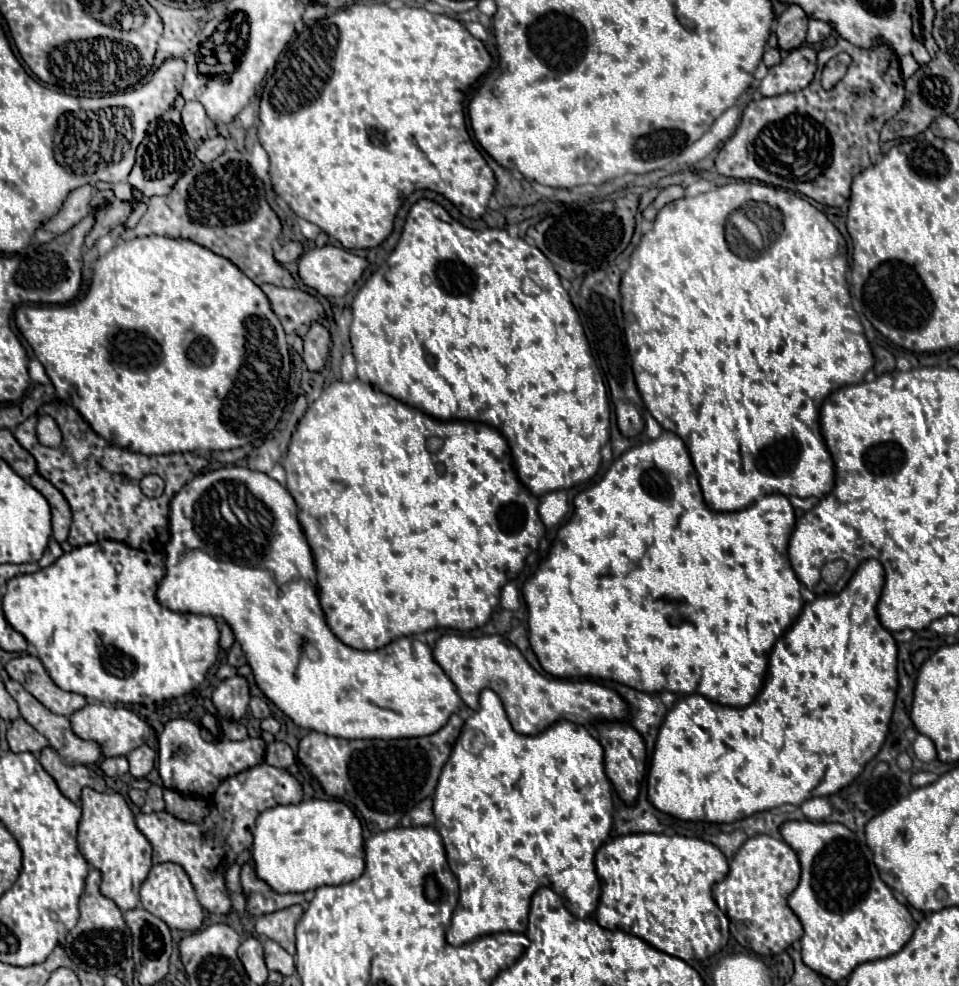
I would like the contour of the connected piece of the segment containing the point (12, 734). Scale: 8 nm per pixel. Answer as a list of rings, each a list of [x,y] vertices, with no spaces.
[[[22,718],[10,724],[8,744],[12,752],[30,752],[34,756],[40,756],[40,752],[50,746],[48,740],[40,732],[36,732],[30,724],[26,724]]]

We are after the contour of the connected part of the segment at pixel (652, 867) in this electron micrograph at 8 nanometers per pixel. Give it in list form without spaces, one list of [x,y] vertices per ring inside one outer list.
[[[628,834],[618,836],[596,852],[596,872],[602,882],[602,896],[596,922],[606,930],[628,932],[660,952],[680,960],[704,960],[726,946],[730,938],[728,917],[716,906],[712,886],[728,874],[724,854],[710,842],[680,834]]]

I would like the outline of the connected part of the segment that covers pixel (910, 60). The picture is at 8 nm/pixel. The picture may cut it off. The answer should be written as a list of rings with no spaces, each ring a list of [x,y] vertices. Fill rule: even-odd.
[[[906,54],[906,56],[900,56],[900,68],[902,68],[904,78],[908,78],[918,70],[918,62],[916,62],[916,58],[912,54]]]

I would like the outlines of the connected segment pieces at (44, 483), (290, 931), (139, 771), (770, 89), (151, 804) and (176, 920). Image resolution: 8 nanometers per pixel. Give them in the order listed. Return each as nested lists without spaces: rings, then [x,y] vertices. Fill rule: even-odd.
[[[38,472],[32,474],[28,478],[28,482],[48,500],[48,504],[52,508],[52,536],[56,542],[62,544],[68,538],[68,530],[72,524],[72,514],[70,514],[70,506],[68,506],[66,498]]]
[[[290,906],[284,910],[272,912],[270,916],[260,916],[256,920],[256,932],[278,942],[288,954],[296,954],[294,928],[302,918],[302,912],[304,912],[302,906]]]
[[[142,746],[142,748],[136,748],[134,752],[130,752],[128,756],[128,762],[130,762],[130,774],[138,780],[142,780],[152,768],[154,768],[154,750],[150,750],[148,746]]]
[[[802,46],[788,56],[768,68],[768,74],[760,82],[760,94],[770,98],[770,96],[780,96],[786,92],[798,92],[810,84],[816,72],[816,50]]]
[[[152,784],[152,786],[146,790],[146,804],[142,806],[142,812],[144,812],[144,814],[150,814],[150,812],[160,812],[160,810],[164,810],[162,788]]]
[[[172,862],[152,866],[148,878],[144,880],[144,884],[140,888],[140,904],[144,910],[148,910],[150,914],[164,920],[172,930],[194,932],[194,930],[200,930],[200,926],[204,922],[204,910],[196,898],[196,892],[190,884],[188,874],[184,872],[182,866],[172,864]]]

